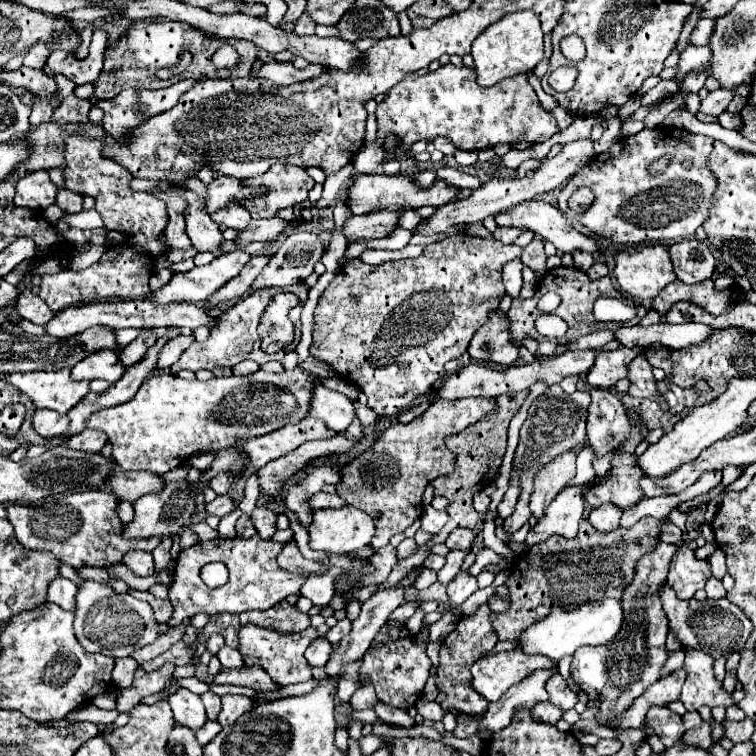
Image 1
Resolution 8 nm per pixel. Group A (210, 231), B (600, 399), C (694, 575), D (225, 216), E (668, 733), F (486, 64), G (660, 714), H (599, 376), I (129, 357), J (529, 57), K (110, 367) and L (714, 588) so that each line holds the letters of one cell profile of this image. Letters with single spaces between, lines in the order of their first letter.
A
B
C
D
E G
F J
H
I
K
L

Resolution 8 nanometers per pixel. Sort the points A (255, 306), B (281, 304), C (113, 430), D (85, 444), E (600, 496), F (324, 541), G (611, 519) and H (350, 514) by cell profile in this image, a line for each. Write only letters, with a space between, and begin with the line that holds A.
A
B
C
D
E
F H
G

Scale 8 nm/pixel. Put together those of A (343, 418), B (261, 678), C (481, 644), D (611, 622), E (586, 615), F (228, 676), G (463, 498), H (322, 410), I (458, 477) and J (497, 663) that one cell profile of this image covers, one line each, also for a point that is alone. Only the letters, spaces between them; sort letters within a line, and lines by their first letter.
A H
B F
C
D E
G I
J

